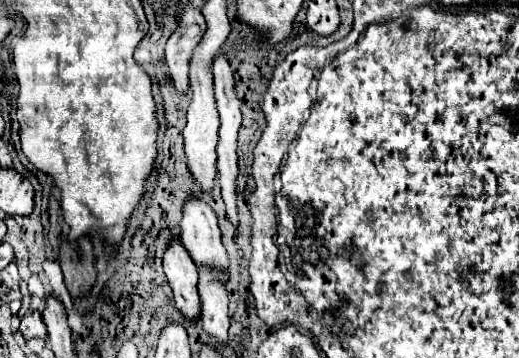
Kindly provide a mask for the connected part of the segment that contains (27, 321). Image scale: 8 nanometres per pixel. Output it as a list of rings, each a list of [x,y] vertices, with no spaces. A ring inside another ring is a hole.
[[[29,311],[27,315],[23,315],[21,333],[23,333],[25,339],[29,339],[29,337],[47,337],[41,311]]]

